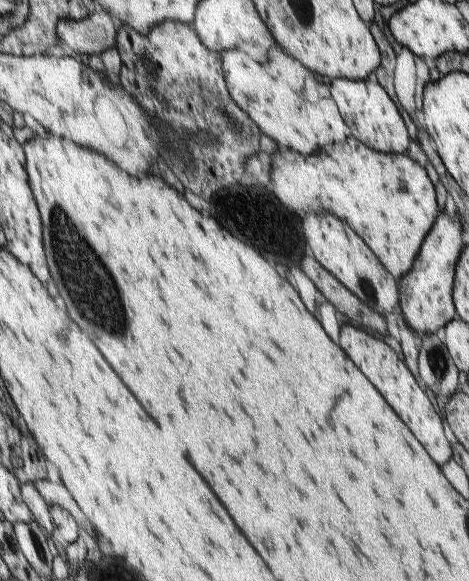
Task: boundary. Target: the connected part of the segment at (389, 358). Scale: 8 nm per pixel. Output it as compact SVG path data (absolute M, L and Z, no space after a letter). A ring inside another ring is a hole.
M342 325L341 329L340 347L344 347L344 351L348 351L348 357L356 363L356 367L364 373L368 381L382 393L382 397L388 401L388 405L398 414L406 427L414 433L414 437L422 443L422 447L428 451L428 455L440 465L452 461L452 449L446 439L442 419L434 411L428 395L416 383L408 366L398 359L398 355L386 343L380 341L379 335L370 331L367 333L349 325Z

